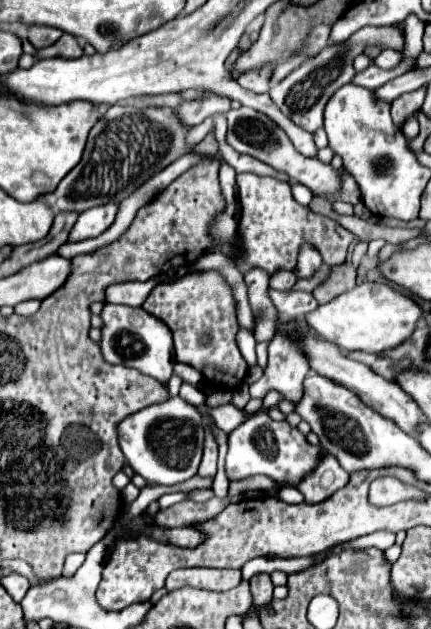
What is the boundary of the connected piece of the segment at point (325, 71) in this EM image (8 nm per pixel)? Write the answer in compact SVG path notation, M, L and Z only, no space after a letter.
M364 26L358 32L354 32L350 36L350 40L342 42L342 44L328 44L318 56L306 60L304 64L300 64L290 76L286 76L282 82L278 82L276 86L270 88L270 98L272 102L280 108L280 112L284 116L288 116L294 124L298 124L300 128L308 130L308 132L316 132L318 128L322 128L322 114L324 114L324 106L330 100L330 96L342 88L344 84L352 82L356 70L354 70L354 58L360 56L366 46L380 46L382 50L392 48L396 52L404 52L404 32L398 26Z

